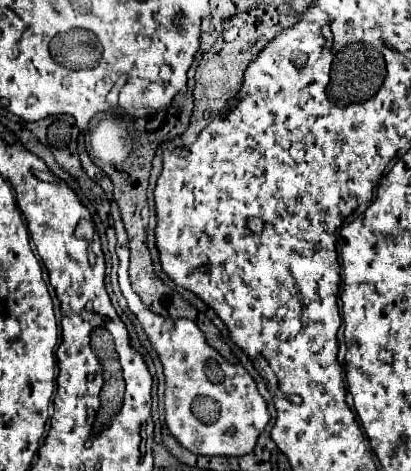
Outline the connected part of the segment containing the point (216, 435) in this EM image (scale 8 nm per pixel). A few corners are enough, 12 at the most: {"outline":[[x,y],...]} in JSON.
{"outline":[[79,149],[117,229],[119,285],[165,371],[165,421],[195,455],[253,451],[271,415],[243,365],[129,281],[111,179]]}

